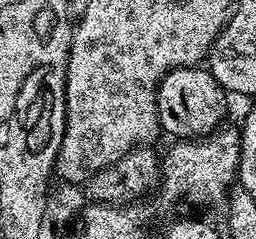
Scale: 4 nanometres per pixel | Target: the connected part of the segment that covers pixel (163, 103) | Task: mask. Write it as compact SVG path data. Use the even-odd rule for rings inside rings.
M189 65L183 69L173 69L164 75L158 85L156 111L158 127L170 139L201 139L214 132L226 117L228 94L216 83L209 68Z

